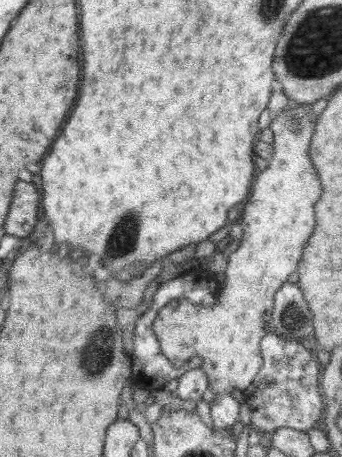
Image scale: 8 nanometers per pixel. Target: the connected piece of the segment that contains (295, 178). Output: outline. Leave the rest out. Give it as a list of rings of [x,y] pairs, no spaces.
[[[293,104],[291,107],[287,107],[287,109],[280,111],[278,114],[272,117],[271,123],[269,125],[269,129],[273,131],[273,155],[268,160],[268,165],[265,169],[257,171],[257,179],[253,181],[253,187],[251,187],[251,195],[249,195],[249,199],[245,199],[242,204],[242,211],[239,219],[239,225],[241,225],[243,230],[243,236],[241,237],[241,243],[239,243],[239,247],[237,247],[237,251],[233,251],[231,255],[229,255],[229,263],[227,265],[227,271],[225,271],[225,286],[219,288],[219,299],[217,299],[217,303],[215,305],[209,306],[201,306],[190,303],[187,299],[173,299],[170,303],[162,308],[158,315],[155,316],[153,329],[155,335],[157,336],[158,342],[160,343],[161,351],[163,355],[169,359],[169,361],[175,366],[181,366],[186,363],[186,360],[192,358],[193,356],[199,356],[202,359],[201,371],[205,373],[207,377],[209,387],[213,390],[215,394],[220,393],[230,393],[231,389],[239,389],[239,391],[245,392],[253,379],[259,373],[262,366],[262,357],[260,350],[260,341],[266,332],[266,327],[271,327],[270,319],[272,318],[272,311],[274,307],[274,296],[278,292],[278,289],[287,282],[289,276],[293,274],[293,271],[297,269],[297,263],[299,263],[299,259],[301,259],[301,255],[303,255],[303,247],[305,247],[305,243],[309,241],[309,237],[311,237],[311,233],[313,233],[313,227],[315,227],[315,203],[319,201],[319,197],[321,197],[321,183],[319,183],[319,177],[317,177],[317,173],[315,173],[315,169],[313,169],[313,163],[311,163],[311,159],[309,159],[309,151],[310,141],[314,132],[314,127],[316,124],[317,115],[312,112],[311,104]]]

